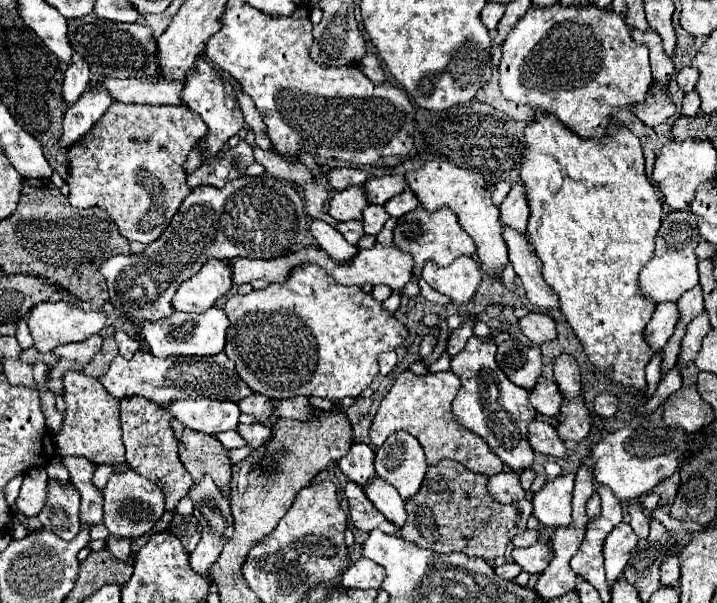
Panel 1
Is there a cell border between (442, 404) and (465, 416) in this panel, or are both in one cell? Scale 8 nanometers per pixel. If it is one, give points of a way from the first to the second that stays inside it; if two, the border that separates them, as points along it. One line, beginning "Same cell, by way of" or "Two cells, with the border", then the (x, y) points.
Two cells, with the border (461, 383), (460, 391), (453, 401), (453, 419), (462, 428), (465, 428), (465, 431), (476, 433), (482, 439)

